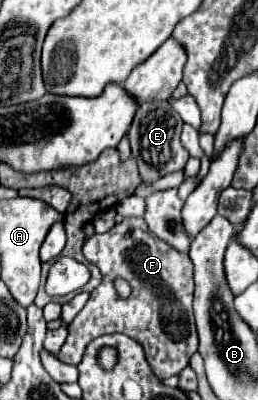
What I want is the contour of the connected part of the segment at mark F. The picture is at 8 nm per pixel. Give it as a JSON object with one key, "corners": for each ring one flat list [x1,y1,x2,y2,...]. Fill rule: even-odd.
{"corners":[[128,216,120,224,116,224,112,230,104,234,94,234,86,240,84,244,84,256,96,264,102,272,102,284,90,294,88,304,82,308,82,312,68,324,68,338,58,352,58,360,66,364,80,364,84,348,88,342,92,342,98,336,112,334,112,332,122,332,130,338,134,338,142,348,144,356,160,380,168,376,180,374,186,366,190,356,198,350,198,334,196,334,196,324,194,324,194,314,192,314,192,292,194,292,194,280,192,280,192,260,188,254,180,254,178,250,172,250,172,246,164,244,156,234,152,234,146,226,146,222,138,216],[114,278,124,278,132,286,130,298,120,298,114,290]]}

